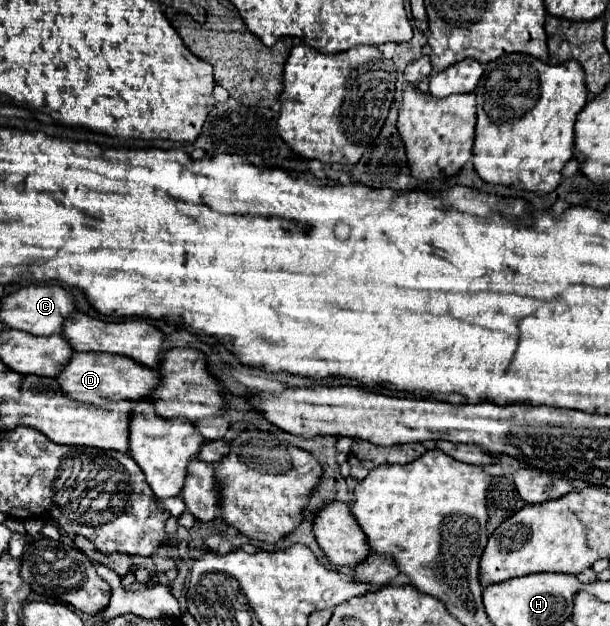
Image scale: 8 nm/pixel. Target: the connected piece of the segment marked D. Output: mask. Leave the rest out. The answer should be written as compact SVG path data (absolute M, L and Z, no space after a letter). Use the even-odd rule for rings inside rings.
M75 352L69 365L57 377L61 389L77 401L99 403L99 401L141 401L157 389L157 369L141 367L129 357L117 357L103 352Z

